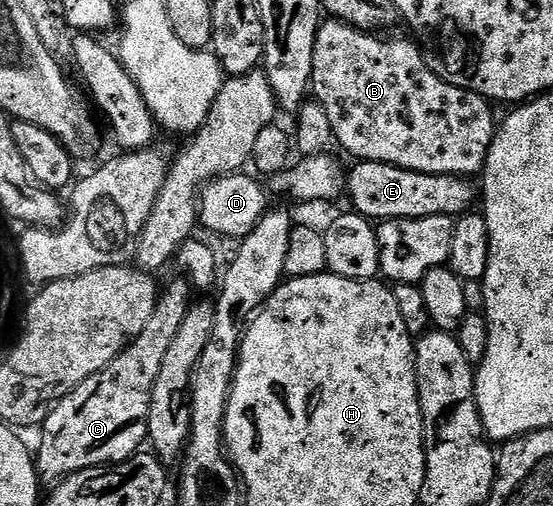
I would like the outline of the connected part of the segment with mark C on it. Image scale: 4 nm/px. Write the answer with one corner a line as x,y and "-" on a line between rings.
180,277
176,283
171,283
159,296
155,304
153,317
149,317
149,325
141,329
141,333
128,343
125,350
105,369
93,373
70,395
66,395
61,402
56,403
49,413
49,417
41,424
43,436
39,439
39,455
37,451
37,470
44,480
62,481
69,475
76,475
79,471
88,471
90,467
105,467
117,463
125,463
137,454
139,447
148,442
147,418
151,404
151,390
157,381
157,373
161,373
161,361
165,361
165,352
173,337
181,330
181,321
185,321
185,313
193,302
193,288
186,278

